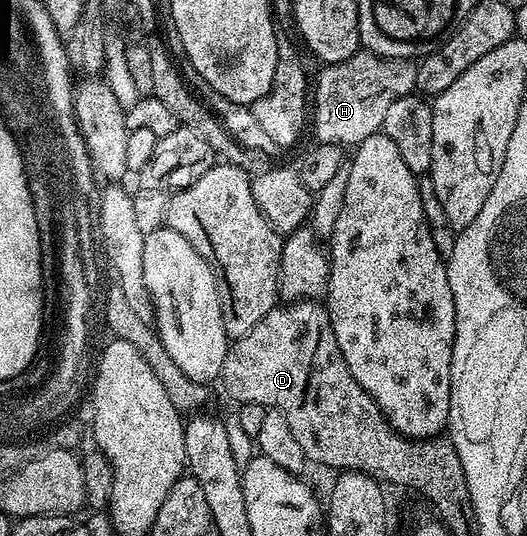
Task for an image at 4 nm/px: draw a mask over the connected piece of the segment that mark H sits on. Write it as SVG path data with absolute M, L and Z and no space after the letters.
M359 50L352 58L339 64L325 65L318 76L318 85L312 88L312 132L314 140L319 144L336 144L339 146L357 146L372 134L382 131L384 114L388 114L388 106L396 102L396 98L411 95L416 89L417 63L413 59L389 60L376 56L372 52Z

